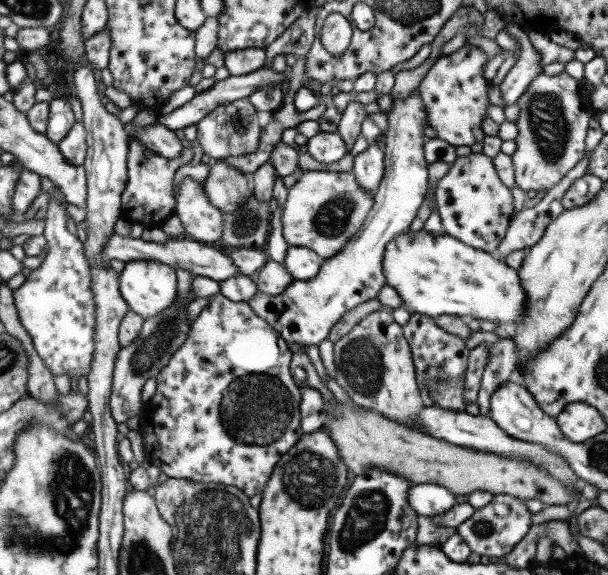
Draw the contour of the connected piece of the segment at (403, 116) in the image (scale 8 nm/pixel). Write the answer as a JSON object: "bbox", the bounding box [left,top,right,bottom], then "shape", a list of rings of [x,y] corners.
{"bbox":[246,88,427,354],"shape":[[[415,88],[407,98],[391,101],[391,108],[387,112],[387,130],[383,135],[385,149],[383,151],[383,177],[380,179],[376,191],[373,193],[373,205],[365,217],[363,224],[351,238],[340,247],[340,250],[330,258],[325,258],[318,272],[307,281],[292,280],[287,287],[277,295],[267,295],[256,289],[256,292],[246,301],[251,311],[267,322],[267,325],[279,334],[286,342],[291,354],[304,353],[310,345],[317,345],[323,341],[334,323],[339,321],[346,311],[364,301],[376,297],[380,287],[384,286],[385,278],[382,274],[382,257],[385,244],[395,235],[407,232],[415,218],[425,197],[427,186],[427,163],[423,158],[423,134],[427,124],[427,114],[421,102],[419,89]]]}

